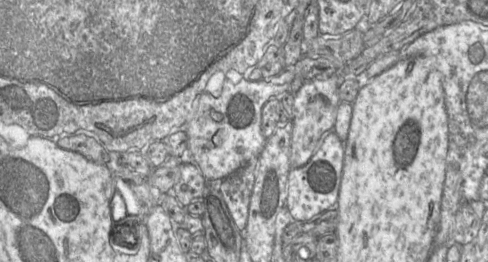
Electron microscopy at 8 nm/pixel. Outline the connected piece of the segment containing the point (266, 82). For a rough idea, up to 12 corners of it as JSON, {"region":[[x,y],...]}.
{"region":[[294,67],[202,91],[184,130],[187,153],[221,183],[266,139],[263,105]]}

